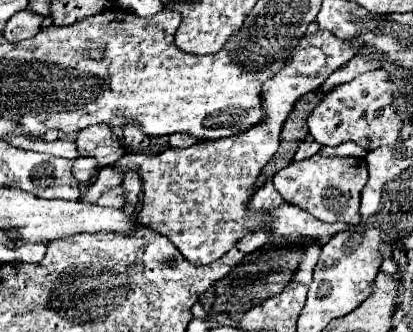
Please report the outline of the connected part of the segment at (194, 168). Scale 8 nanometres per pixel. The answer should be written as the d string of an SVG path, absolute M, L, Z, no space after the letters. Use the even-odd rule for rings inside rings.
M316 31L312 35L304 35L290 61L282 65L280 73L264 81L260 93L264 121L252 125L244 133L236 133L224 139L202 141L186 149L170 147L160 155L126 153L114 167L117 172L124 175L128 171L134 171L142 181L144 191L138 211L138 223L166 235L178 247L178 251L194 265L206 265L222 257L228 249L234 247L234 243L244 233L254 231L258 223L264 221L264 217L246 213L248 199L252 195L252 185L258 173L278 149L278 135L282 123L286 121L294 103L308 91L320 87L332 71L336 71L346 61L350 61L356 55L358 47L360 43L354 45L348 41L338 41L328 31ZM320 35L322 35L322 49L318 47Z

